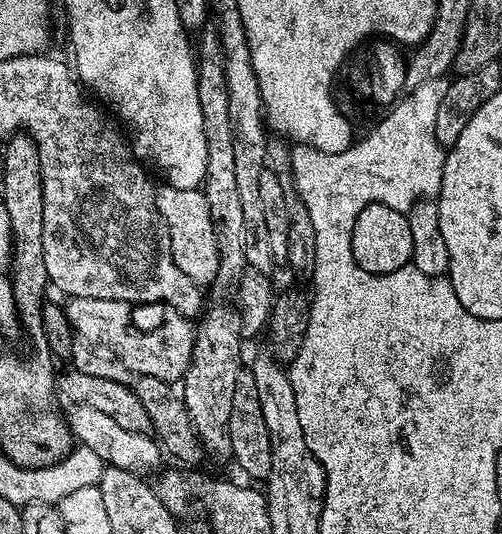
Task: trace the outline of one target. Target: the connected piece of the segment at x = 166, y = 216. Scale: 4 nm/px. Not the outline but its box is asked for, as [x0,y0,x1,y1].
[158,183,219,286]

